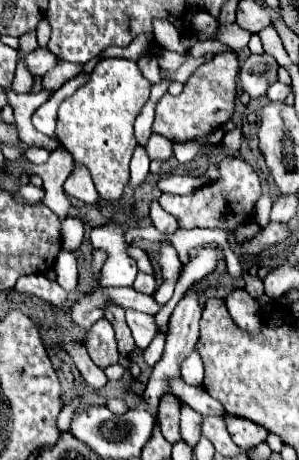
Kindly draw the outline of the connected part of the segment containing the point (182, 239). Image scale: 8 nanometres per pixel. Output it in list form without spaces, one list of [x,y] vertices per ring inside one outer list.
[[[194,229],[194,231],[176,231],[174,235],[172,235],[172,245],[174,245],[174,249],[178,251],[178,255],[180,255],[180,261],[182,263],[186,263],[186,259],[188,259],[188,251],[192,251],[194,247],[200,247],[200,245],[204,245],[204,243],[218,243],[220,241],[220,245],[226,245],[224,241],[226,241],[226,233],[222,231],[222,229]]]

